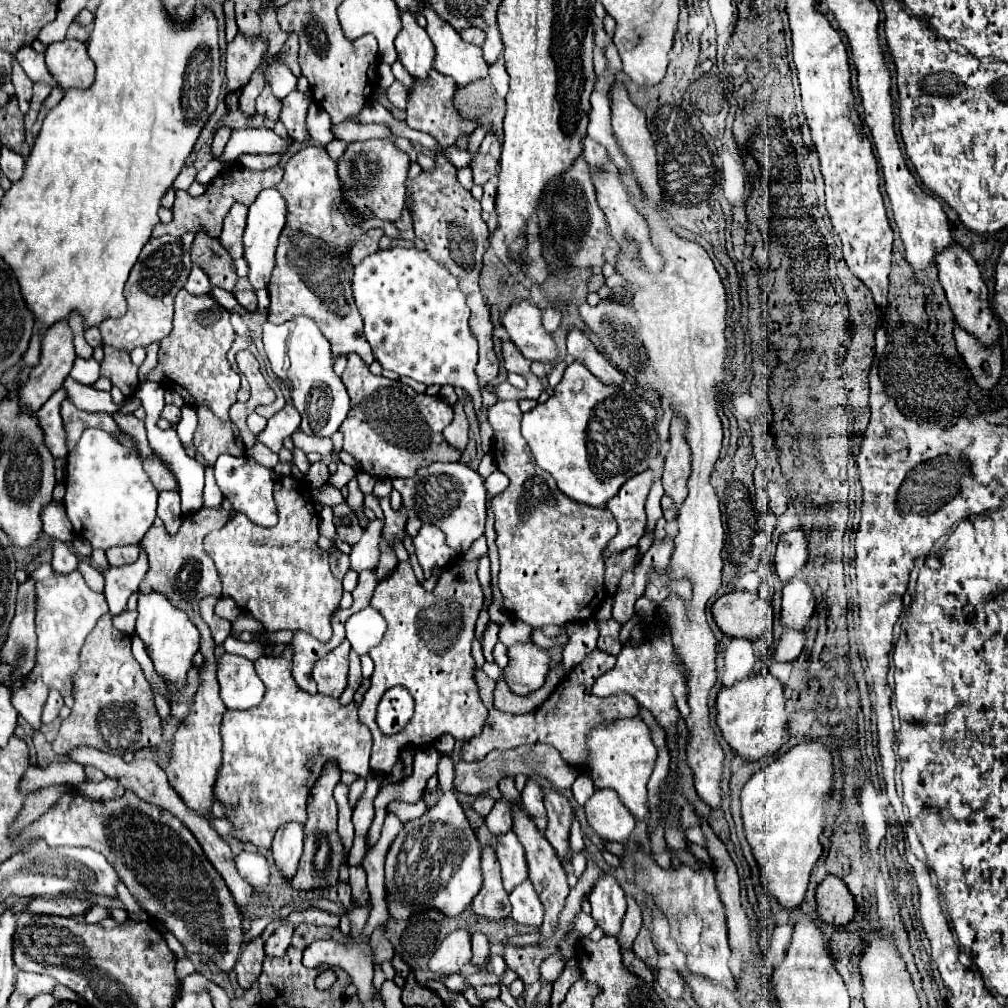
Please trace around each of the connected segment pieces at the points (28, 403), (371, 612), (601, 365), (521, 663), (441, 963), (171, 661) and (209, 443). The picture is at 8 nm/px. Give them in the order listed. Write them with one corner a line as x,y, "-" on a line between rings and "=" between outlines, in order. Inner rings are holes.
59,321
59,323
51,325
51,327
45,331
45,337
43,337
41,363
31,369
29,381
19,389
21,407
23,407
23,409
29,409
29,411
39,411
39,409
43,407
43,403
45,403
57,389
63,387
63,381
69,377
75,359
77,359
77,355
75,355
75,349
73,349
73,329
69,327
69,323
67,323
67,321
=
365,607
347,619
345,629
347,629
347,641
351,643
353,651
361,657
381,641
387,625
379,611
375,611
373,607
=
575,327
569,329
569,335
567,335
567,353
577,361
585,363
587,369
591,369
591,373
597,375
603,383
613,383
613,385
623,383
623,373
617,369
617,375
615,375
613,363
593,345
593,341
583,331
=
519,643
507,649
509,665
505,667
505,681
515,695
529,695
543,687
551,671
551,655
535,643
=
457,929
449,933
429,961
429,969
439,975
459,973
471,961
471,933
=
139,593
139,617
137,617
137,635
143,639
145,649
155,665
155,671
177,691
185,689
185,679
189,669
193,669
193,655
199,651
199,629
189,621
187,613
175,609
163,593
=
206,406
197,407
197,415
199,415
199,427
195,431
195,449
203,455
203,459
207,463
215,463
217,457
221,454
231,454
234,456
244,456
245,448
239,446
242,444
237,435
237,427
229,420
222,421

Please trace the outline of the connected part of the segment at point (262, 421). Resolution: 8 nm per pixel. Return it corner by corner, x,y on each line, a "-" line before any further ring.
251,413
251,417
247,417
247,425
249,425
249,429
251,429
255,435
259,435
259,433
265,429
267,419
261,417
261,415
257,415
257,413

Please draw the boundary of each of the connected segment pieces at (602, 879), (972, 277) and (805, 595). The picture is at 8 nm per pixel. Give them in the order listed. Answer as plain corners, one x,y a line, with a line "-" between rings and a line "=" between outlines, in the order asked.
601,873
599,879
593,885
593,891
589,895
589,903
593,907
591,915
597,921
597,927
605,931
605,935
619,935
623,915
627,909
625,893
621,885
615,881
613,875
=
955,239
951,241
951,245
943,251
937,251
935,257
937,269
939,269
939,281
941,287
947,293
947,301
955,313
955,321
969,331
971,335
975,333
975,337
983,343
983,345
991,345
993,341
999,339
999,325
995,321
993,311
989,309
989,291
985,281
981,279
981,271
975,263
975,259
967,253
967,249
963,249
=
793,577
783,587
783,601
781,601
781,621
785,627
803,629
815,611
815,597
811,587
803,581

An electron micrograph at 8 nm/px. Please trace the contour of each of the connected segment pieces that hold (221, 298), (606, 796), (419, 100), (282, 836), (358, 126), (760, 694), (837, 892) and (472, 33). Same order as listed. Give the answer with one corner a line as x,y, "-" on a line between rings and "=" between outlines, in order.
213,287
211,297
213,297
221,307
225,307
225,309
231,311
231,313
239,313
239,315
245,315
245,313
247,313
241,305
237,305
237,299
235,299
233,293
229,293
229,291
223,291
223,289
219,289
219,287
=
597,789
585,805
585,815
589,827
605,841
627,843
635,829
635,817
611,789
=
431,71
427,83
415,81
415,89
407,101
407,119
405,119
407,125
411,129
433,135
441,145
453,145
461,133
472,133
478,127
478,123
476,121
463,121
459,117
457,109
453,107
455,89
457,89
457,85
453,83
453,79
449,79
437,71
=
305,823
283,825
275,833
271,851
273,851
275,863
283,871
283,877
287,877
287,879
291,879
295,875
297,863
303,855
303,835
305,835
=
347,121
347,123
341,123
341,125
332,124
331,129
334,135
343,139
343,141
347,141
347,143
365,141
365,139
371,139
371,137
391,137
389,129
385,125
377,125
377,123
363,125
363,123
=
769,671
745,677
733,687
723,687
717,695
717,723
725,741
747,761
759,761
777,753
789,739
787,697
783,685
=
827,875
817,887
817,911
825,923
837,927
847,925
857,915
857,903
841,877
=
469,27
469,29
461,31
461,37
463,37
463,41
467,41
467,43
475,43
475,45
481,45
481,43
483,43
483,39
485,39
485,33
483,33
481,29

